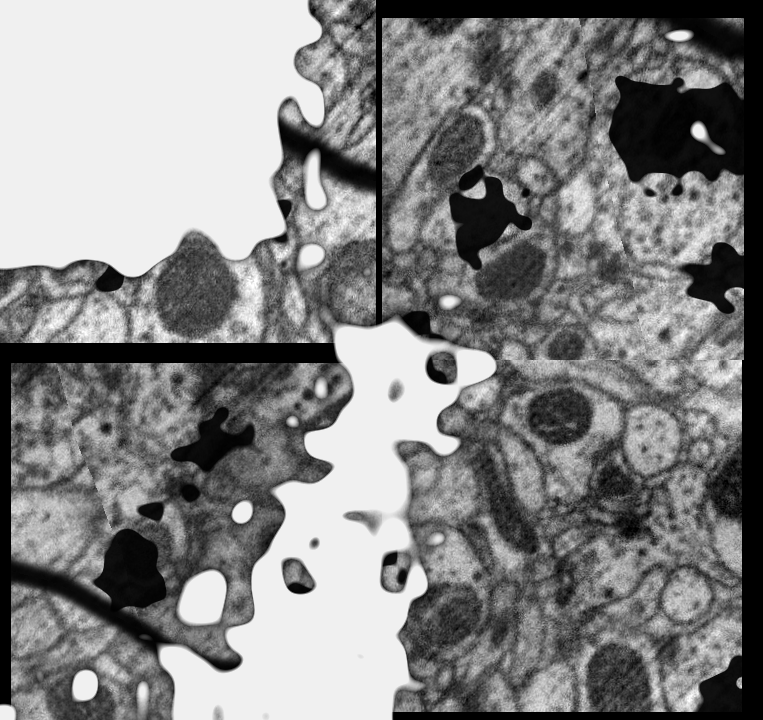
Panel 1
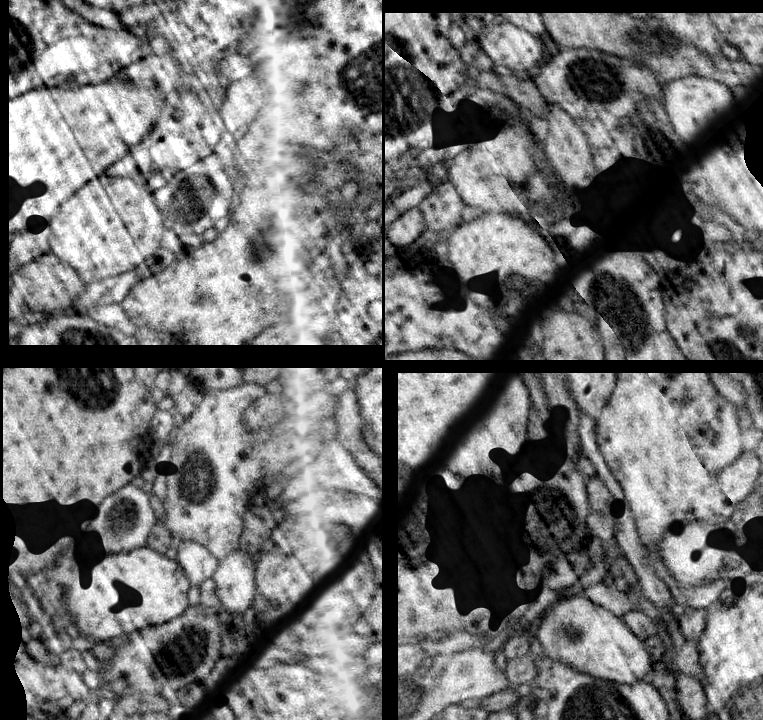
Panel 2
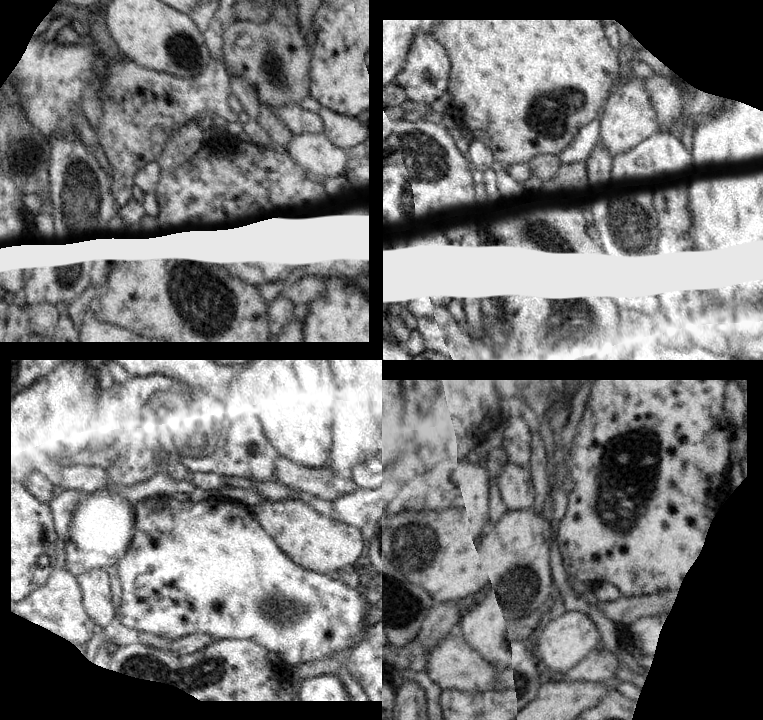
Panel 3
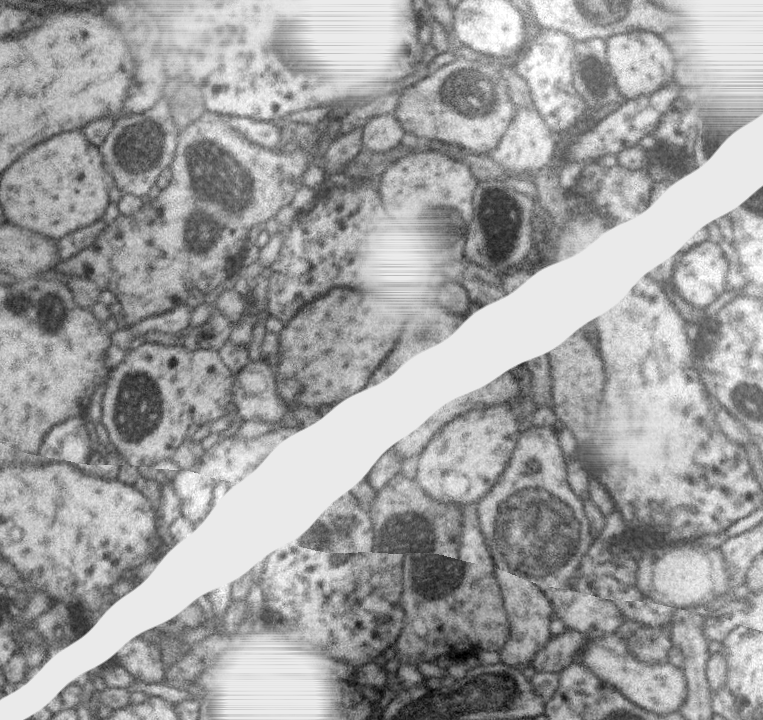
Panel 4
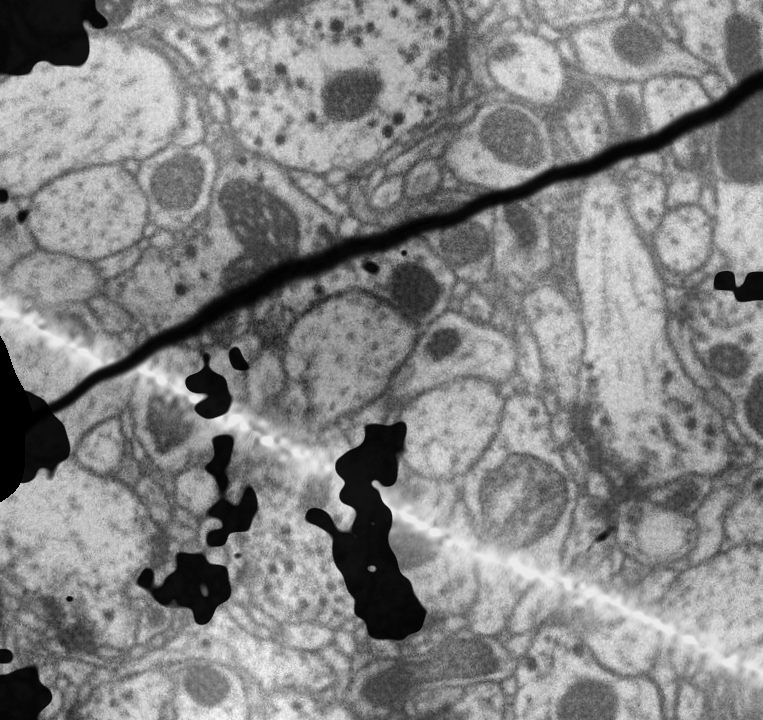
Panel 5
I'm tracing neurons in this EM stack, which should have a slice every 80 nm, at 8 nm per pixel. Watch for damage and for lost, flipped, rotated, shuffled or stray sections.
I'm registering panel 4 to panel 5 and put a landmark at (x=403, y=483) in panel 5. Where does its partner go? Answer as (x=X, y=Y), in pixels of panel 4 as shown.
(x=419, y=516)

